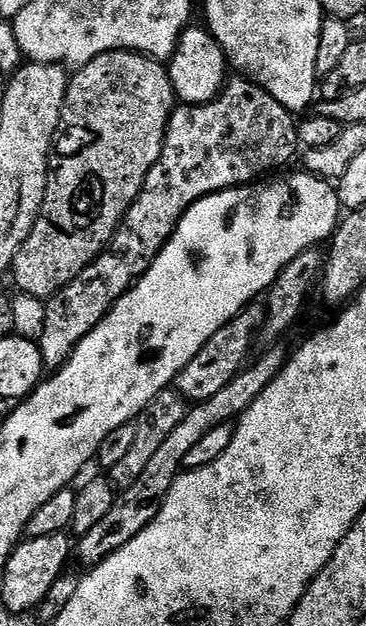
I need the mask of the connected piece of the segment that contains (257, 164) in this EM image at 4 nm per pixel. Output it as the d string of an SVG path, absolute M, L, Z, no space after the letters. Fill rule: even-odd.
M228 78L223 92L208 103L192 103L176 106L171 112L171 121L167 126L167 140L161 149L161 157L157 157L157 165L149 169L149 177L145 177L145 185L133 201L133 205L125 213L123 223L115 230L107 250L99 258L94 259L69 285L58 295L46 300L44 332L38 339L43 366L47 369L58 369L69 361L69 357L77 349L77 345L111 312L111 306L130 291L139 279L153 265L153 261L161 253L161 249L171 240L180 219L197 201L215 195L218 191L229 191L232 187L254 184L262 180L270 167L283 167L300 150L299 129L297 119L292 112L281 105L281 101L273 98L264 87L258 87L250 78Z

